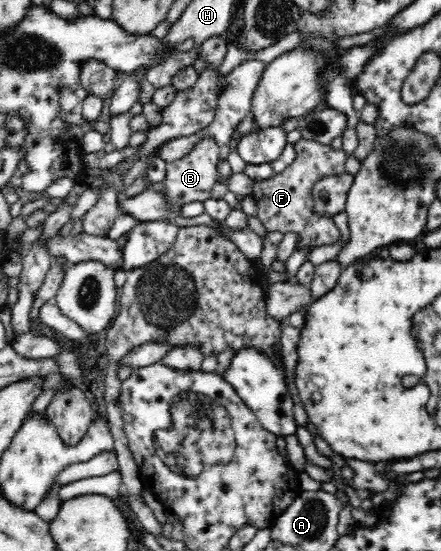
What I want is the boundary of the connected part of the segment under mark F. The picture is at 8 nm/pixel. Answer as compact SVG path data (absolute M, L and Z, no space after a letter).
M300 139L295 143L297 158L283 172L255 180L252 188L252 197L258 207L257 213L267 231L297 232L301 236L299 248L304 246L317 247L323 244L333 244L341 238L339 228L332 216L316 215L314 210L313 188L319 180L327 176L343 174L347 168L347 157L342 150L333 150L329 145L317 142L315 139Z

